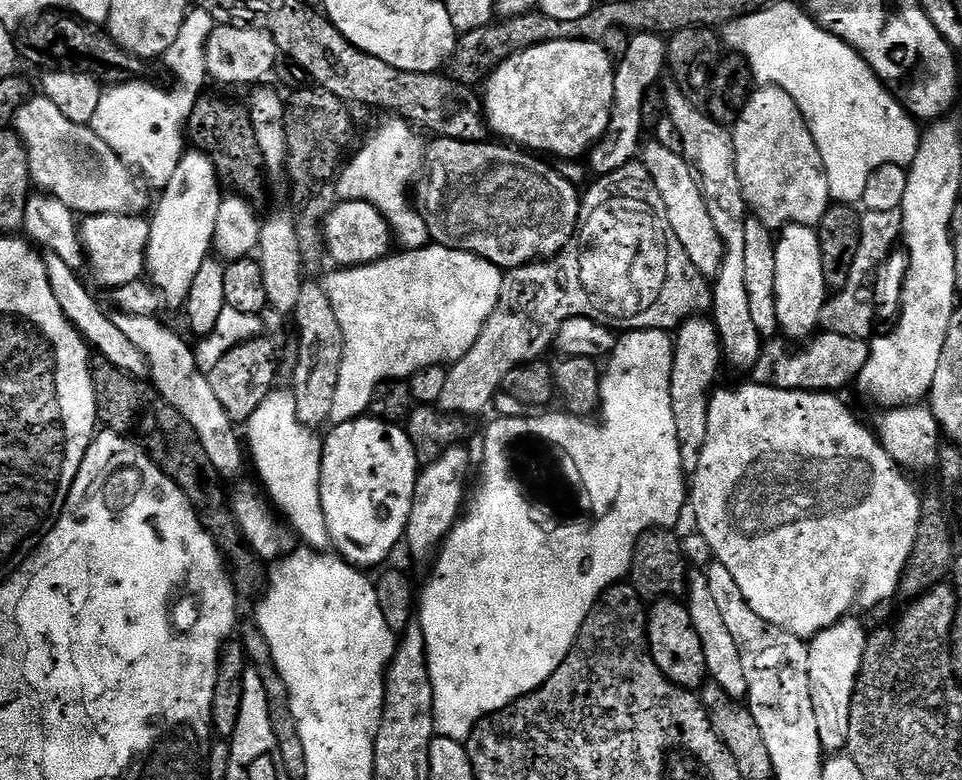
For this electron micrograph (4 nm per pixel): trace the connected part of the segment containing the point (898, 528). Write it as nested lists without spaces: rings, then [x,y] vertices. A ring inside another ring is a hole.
[[[747,382],[736,389],[717,387],[710,402],[710,426],[706,430],[706,446],[700,459],[700,493],[696,496],[696,528],[702,539],[713,552],[715,563],[730,570],[742,598],[766,622],[799,636],[801,640],[811,641],[822,630],[834,627],[845,619],[859,598],[864,604],[880,604],[894,597],[900,590],[900,579],[904,567],[914,550],[918,536],[920,504],[922,492],[904,477],[905,469],[896,463],[890,453],[881,444],[879,435],[872,432],[843,404],[839,395],[831,392],[803,392],[802,390],[782,390],[769,384]]]

